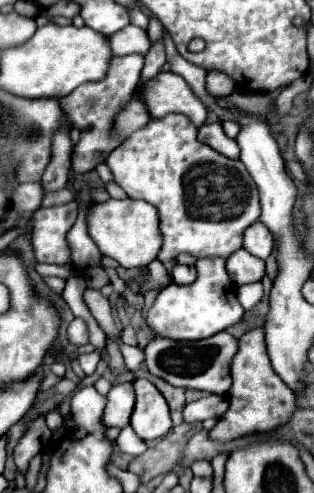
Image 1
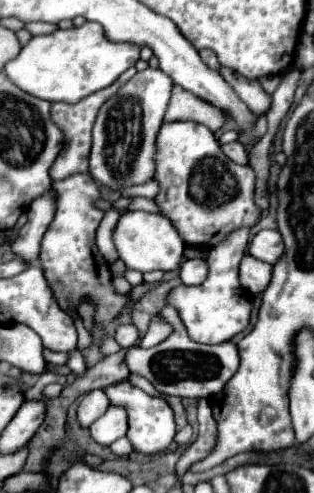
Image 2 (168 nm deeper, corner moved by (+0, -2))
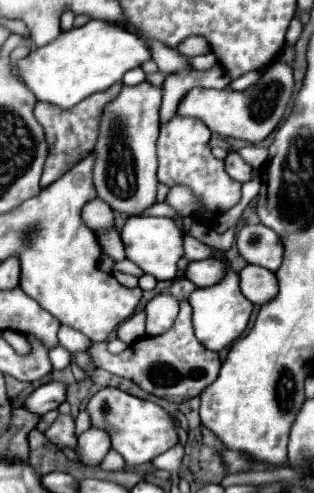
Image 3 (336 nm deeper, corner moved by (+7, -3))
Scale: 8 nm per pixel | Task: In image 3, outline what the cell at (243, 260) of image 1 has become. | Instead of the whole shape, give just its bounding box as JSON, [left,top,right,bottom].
[240,264,278,304]

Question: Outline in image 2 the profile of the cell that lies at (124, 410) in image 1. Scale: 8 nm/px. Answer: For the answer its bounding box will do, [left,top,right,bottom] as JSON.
[89,405,127,445]

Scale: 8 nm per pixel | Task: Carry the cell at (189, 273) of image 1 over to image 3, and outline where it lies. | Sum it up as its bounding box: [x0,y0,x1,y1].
[186,258,228,288]

